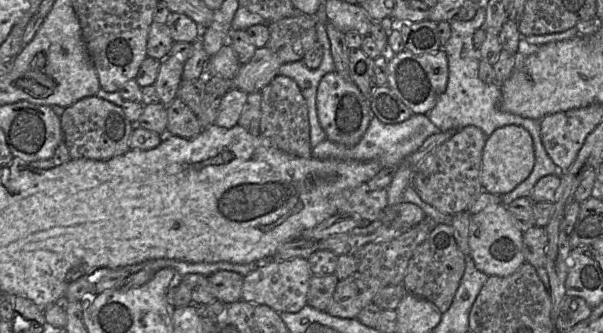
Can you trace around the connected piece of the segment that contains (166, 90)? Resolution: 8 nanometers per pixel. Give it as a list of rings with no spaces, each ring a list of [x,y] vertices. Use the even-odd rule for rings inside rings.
[[[171,54],[161,60],[154,85],[160,103],[164,106],[168,106],[177,97],[177,91],[182,81],[183,68],[184,63]]]

